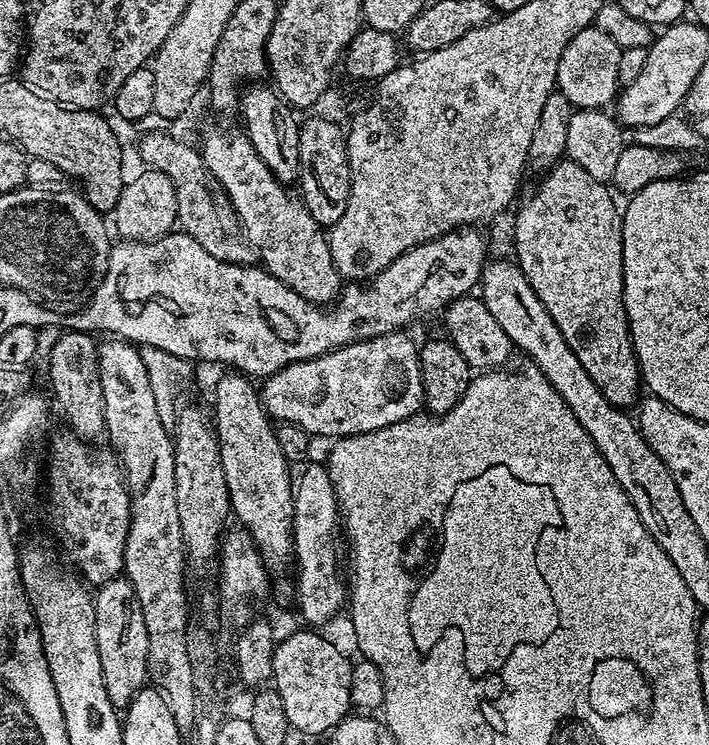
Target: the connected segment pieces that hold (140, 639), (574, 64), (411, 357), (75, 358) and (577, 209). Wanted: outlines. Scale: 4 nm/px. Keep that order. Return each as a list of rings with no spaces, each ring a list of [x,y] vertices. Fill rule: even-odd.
[[[123,574],[97,587],[94,603],[98,658],[102,658],[102,682],[106,682],[106,694],[110,694],[110,702],[117,710],[124,710],[149,683],[146,618],[142,618],[142,606],[138,606],[138,594],[134,594],[134,586]]]
[[[595,26],[580,28],[570,38],[558,58],[556,88],[577,109],[607,109],[618,95],[621,48],[602,29]]]
[[[399,331],[387,332],[384,336],[371,335],[367,338],[361,338],[353,343],[345,344],[342,348],[335,348],[332,352],[322,354],[318,358],[310,358],[302,362],[294,362],[287,364],[282,370],[273,373],[263,381],[262,387],[259,389],[260,398],[264,401],[264,409],[268,412],[269,417],[273,421],[283,424],[296,424],[302,430],[308,432],[312,438],[317,436],[332,436],[331,438],[339,438],[342,436],[357,436],[363,432],[377,432],[383,428],[394,426],[403,420],[411,420],[417,415],[416,411],[424,408],[424,383],[422,382],[422,374],[420,373],[420,354],[417,345],[411,344],[406,337],[400,336]]]
[[[67,330],[52,344],[52,357],[48,360],[48,376],[52,379],[52,392],[60,403],[71,429],[88,442],[96,442],[99,436],[105,435],[104,426],[104,398],[102,396],[102,382],[98,374],[96,361],[97,343],[93,333],[79,330]]]
[[[569,158],[553,164],[545,176],[548,177],[533,190],[524,208],[515,209],[515,263],[526,274],[534,294],[538,294],[550,318],[554,318],[558,330],[562,330],[562,338],[566,338],[578,362],[582,362],[586,374],[594,378],[598,390],[602,390],[616,408],[631,409],[631,404],[633,407],[637,403],[642,392],[642,375],[624,305],[624,221],[621,209],[616,209],[616,200],[608,193],[609,185],[605,181],[592,178]]]

